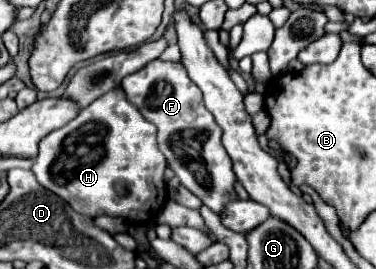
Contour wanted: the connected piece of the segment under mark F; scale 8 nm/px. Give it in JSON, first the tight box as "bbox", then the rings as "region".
{"bbox":[121,59,237,215],"region":[[[155,59],[133,75],[127,75],[125,81],[121,81],[121,87],[125,89],[129,101],[141,111],[141,115],[157,127],[159,149],[165,155],[167,165],[179,177],[181,185],[185,185],[217,215],[229,201],[237,199],[233,187],[237,177],[221,143],[221,127],[205,109],[201,89],[191,81],[181,61]]]}

